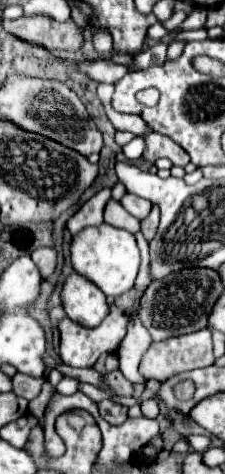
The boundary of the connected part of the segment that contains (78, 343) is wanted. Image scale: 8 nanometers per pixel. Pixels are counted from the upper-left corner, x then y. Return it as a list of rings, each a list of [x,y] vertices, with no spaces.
[[[132,287],[126,295],[120,295],[114,301],[114,305],[110,307],[108,317],[94,329],[82,327],[82,325],[70,321],[68,317],[62,319],[58,323],[58,331],[60,331],[60,359],[66,365],[70,365],[70,367],[92,367],[102,353],[114,353],[120,347],[120,341],[126,335],[126,325],[130,321],[132,309],[138,303],[138,299],[140,299],[140,291],[136,291],[136,287]]]

